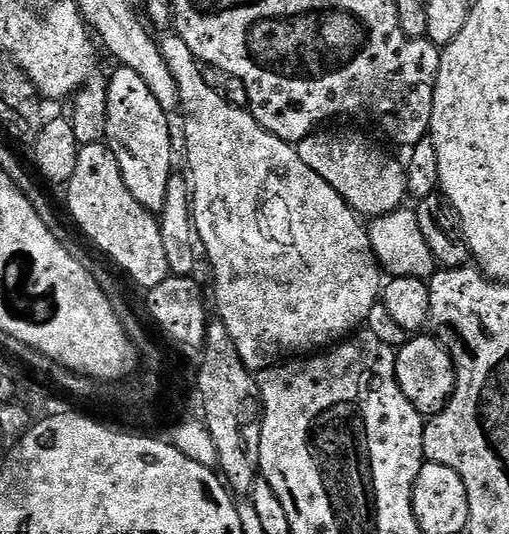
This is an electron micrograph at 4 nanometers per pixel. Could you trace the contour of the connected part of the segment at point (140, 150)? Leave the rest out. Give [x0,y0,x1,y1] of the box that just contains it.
[107,66,175,214]

